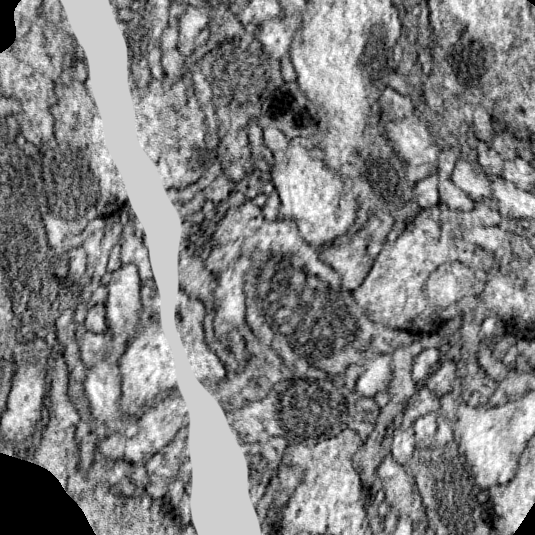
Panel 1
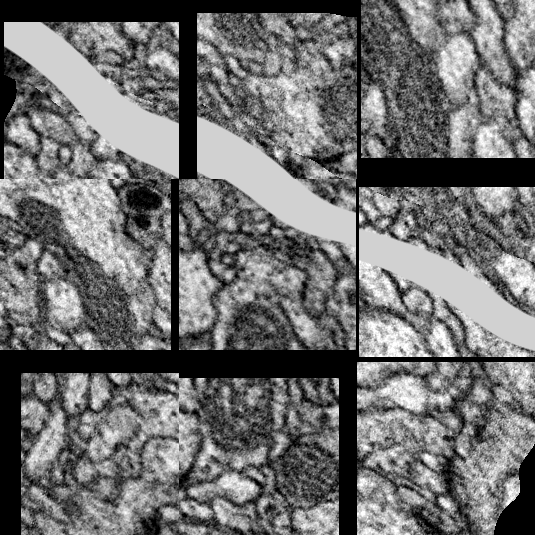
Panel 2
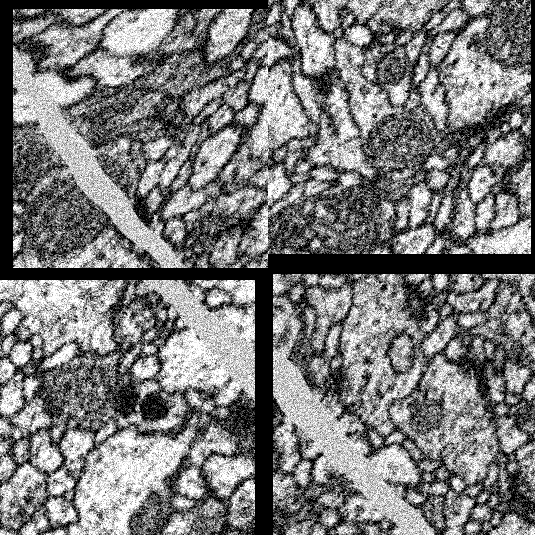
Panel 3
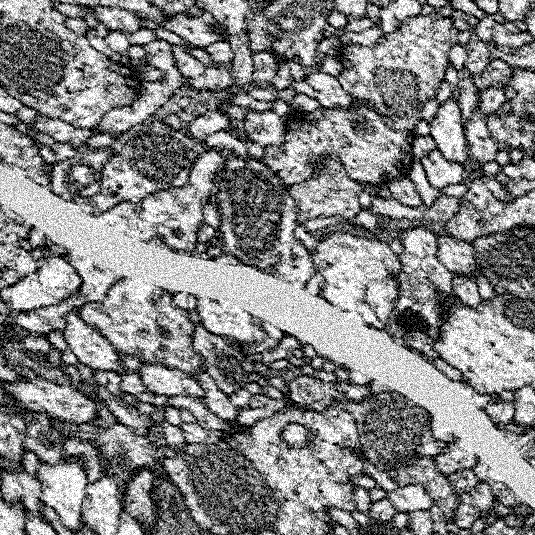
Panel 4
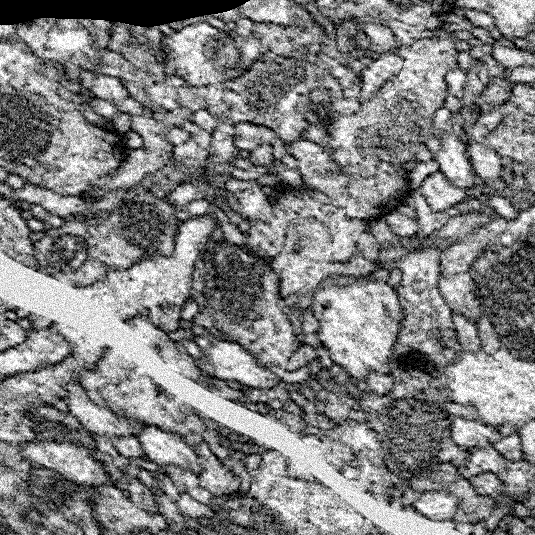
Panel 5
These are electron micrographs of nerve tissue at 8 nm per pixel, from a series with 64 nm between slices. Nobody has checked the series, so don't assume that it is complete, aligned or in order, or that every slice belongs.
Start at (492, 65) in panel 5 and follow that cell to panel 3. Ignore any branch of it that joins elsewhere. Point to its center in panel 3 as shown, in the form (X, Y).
(481, 514)

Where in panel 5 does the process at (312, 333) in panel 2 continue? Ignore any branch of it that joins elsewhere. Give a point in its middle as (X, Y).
(232, 364)

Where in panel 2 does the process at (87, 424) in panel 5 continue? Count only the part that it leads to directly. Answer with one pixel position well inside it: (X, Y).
(441, 343)

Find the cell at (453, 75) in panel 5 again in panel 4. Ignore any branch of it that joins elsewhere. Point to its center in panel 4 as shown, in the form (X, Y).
(458, 57)

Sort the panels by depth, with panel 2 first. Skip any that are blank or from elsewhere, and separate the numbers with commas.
2, 1, 3, 4, 5

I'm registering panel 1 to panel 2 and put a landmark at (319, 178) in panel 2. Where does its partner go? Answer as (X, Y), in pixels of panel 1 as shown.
(179, 179)

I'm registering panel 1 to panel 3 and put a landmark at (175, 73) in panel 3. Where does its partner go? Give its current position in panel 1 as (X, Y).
(27, 312)

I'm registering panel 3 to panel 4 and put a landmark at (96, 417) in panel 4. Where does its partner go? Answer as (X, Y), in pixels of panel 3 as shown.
(199, 73)

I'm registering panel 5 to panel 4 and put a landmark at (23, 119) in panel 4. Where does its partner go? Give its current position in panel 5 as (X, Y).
(10, 187)

